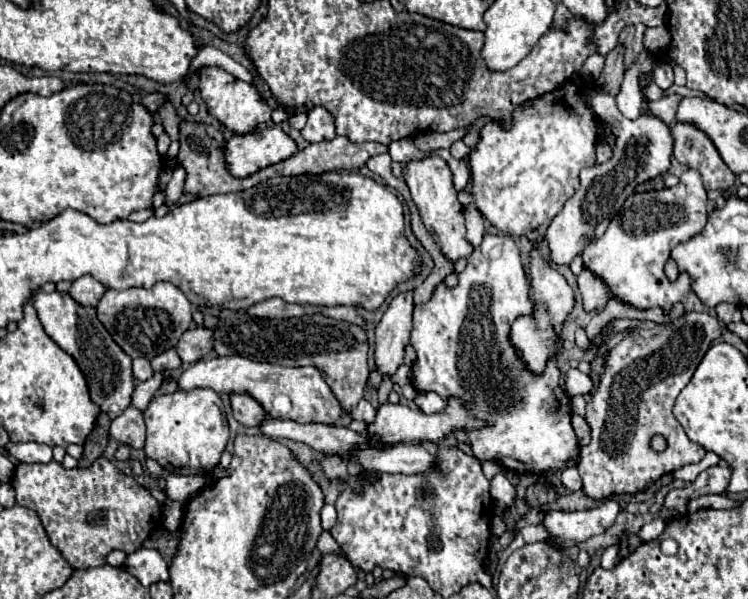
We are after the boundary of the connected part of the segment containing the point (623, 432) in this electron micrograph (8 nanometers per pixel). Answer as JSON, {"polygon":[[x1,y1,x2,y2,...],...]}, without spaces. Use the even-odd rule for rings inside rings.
{"polygon":[[685,312,669,324,631,330,607,352,599,386,587,402,585,422,591,426,591,442,581,448,577,462,587,496,601,500,611,494,635,494,663,474,695,464,705,456,705,450,687,438,671,408,679,392,693,378,713,340,721,338,725,332,729,332,729,328,719,322,717,316,707,312],[653,434,663,434,667,438,667,450,661,454,651,448]]}

